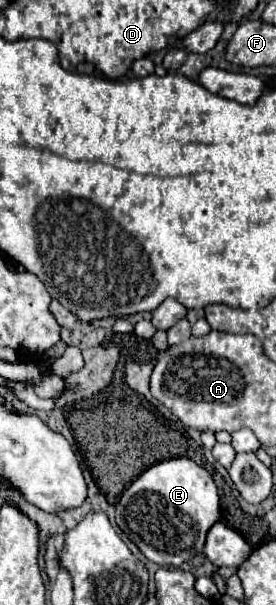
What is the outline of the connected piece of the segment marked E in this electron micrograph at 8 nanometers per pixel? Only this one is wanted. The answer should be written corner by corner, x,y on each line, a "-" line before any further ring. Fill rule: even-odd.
171,458
171,460
163,460
147,468
123,492
115,508
117,508
117,526
123,530
123,534
133,544
137,544
137,548
145,554
145,558
159,566
175,566
175,568
179,568
181,564
189,562
193,556
203,552
205,536
209,528
221,516
219,514
219,492
217,492
217,486
211,474
189,458

